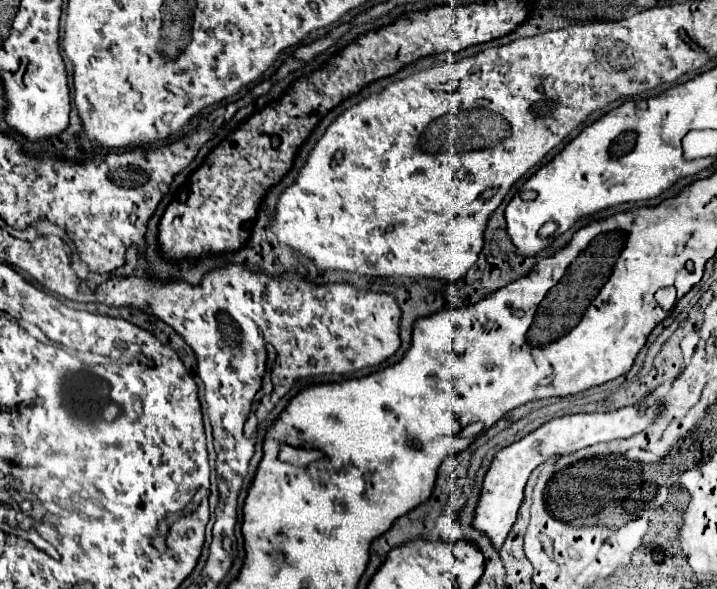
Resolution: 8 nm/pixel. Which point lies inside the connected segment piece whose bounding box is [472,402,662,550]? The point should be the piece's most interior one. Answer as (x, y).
(503, 488)

